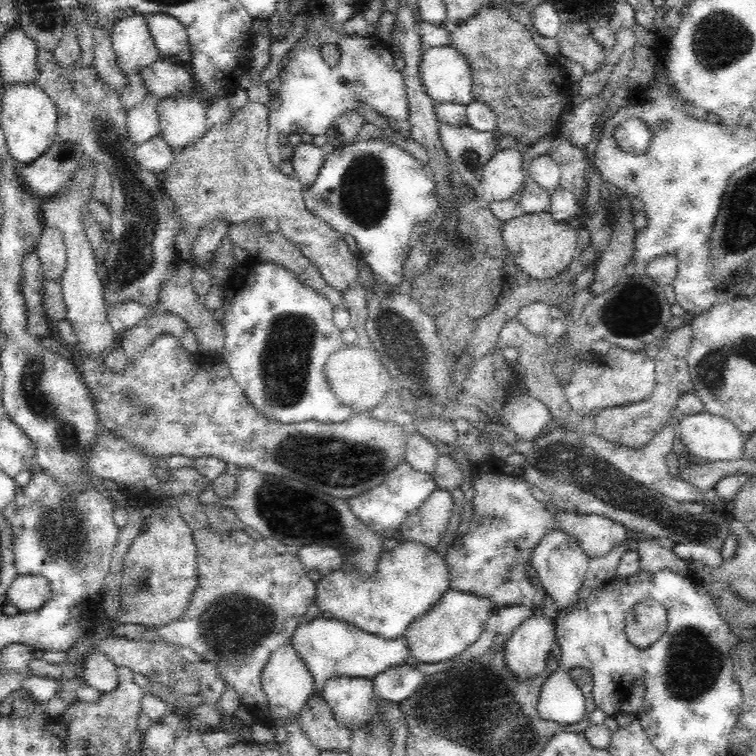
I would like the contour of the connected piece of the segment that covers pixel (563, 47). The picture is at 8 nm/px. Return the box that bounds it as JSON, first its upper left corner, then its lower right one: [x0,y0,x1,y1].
[555,22,608,74]

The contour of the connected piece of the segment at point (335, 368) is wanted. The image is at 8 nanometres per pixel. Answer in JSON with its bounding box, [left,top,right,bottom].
[324,343,394,413]

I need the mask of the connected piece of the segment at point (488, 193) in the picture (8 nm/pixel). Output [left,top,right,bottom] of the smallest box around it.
[479,147,527,201]

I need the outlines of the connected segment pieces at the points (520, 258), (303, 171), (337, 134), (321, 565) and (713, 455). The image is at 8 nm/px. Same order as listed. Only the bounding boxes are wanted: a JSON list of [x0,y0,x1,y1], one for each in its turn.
[[502,211,577,279],[290,139,326,188],[325,111,364,149],[295,544,345,575],[677,411,746,461]]

